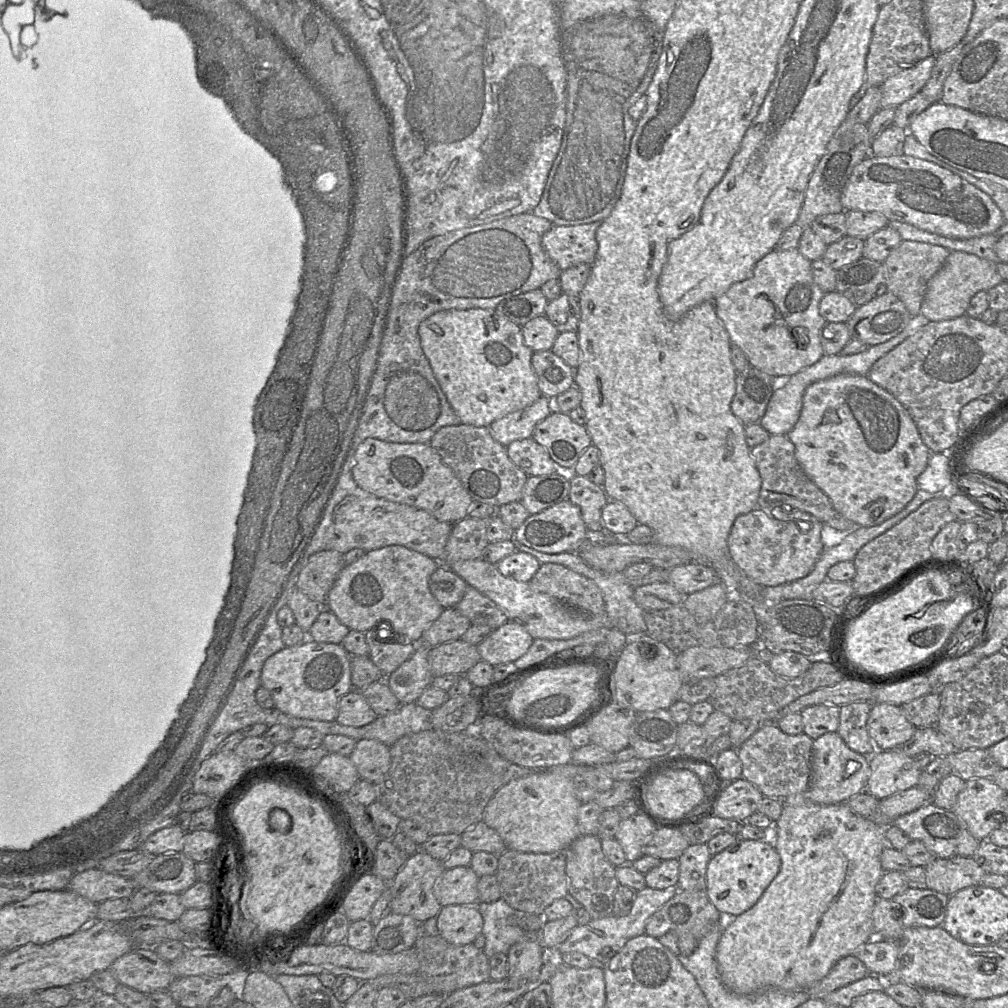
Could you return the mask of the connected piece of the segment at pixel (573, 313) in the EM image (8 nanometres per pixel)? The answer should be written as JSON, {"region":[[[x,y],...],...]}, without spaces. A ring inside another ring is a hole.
{"region":[[[562,293],[558,298],[548,302],[544,315],[559,333],[577,332],[580,321],[578,298]]]}

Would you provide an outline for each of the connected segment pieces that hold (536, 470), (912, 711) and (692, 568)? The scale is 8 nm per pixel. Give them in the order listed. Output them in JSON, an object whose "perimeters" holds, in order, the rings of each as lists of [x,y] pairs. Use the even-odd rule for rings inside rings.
{"perimeters":[[[[531,437],[510,443],[506,450],[510,460],[527,476],[550,475],[555,472],[555,462],[548,451]]],[[[933,691],[900,706],[904,716],[916,728],[936,727],[939,710],[940,695]]],[[[691,562],[670,569],[668,582],[687,596],[720,582],[720,579],[713,568]]]]}

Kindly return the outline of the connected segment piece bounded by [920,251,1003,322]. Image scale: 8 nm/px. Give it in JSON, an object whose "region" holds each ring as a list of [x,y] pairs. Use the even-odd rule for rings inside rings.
{"region":[[[951,251],[943,266],[930,279],[920,308],[929,321],[949,320],[966,314],[971,298],[979,291],[988,291],[1003,281],[996,263],[962,251]]]}

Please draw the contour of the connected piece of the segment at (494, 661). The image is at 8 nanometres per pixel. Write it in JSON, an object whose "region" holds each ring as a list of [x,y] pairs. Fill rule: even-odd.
{"region":[[[508,620],[477,645],[481,659],[493,666],[514,662],[530,648],[534,638],[519,622]]]}

